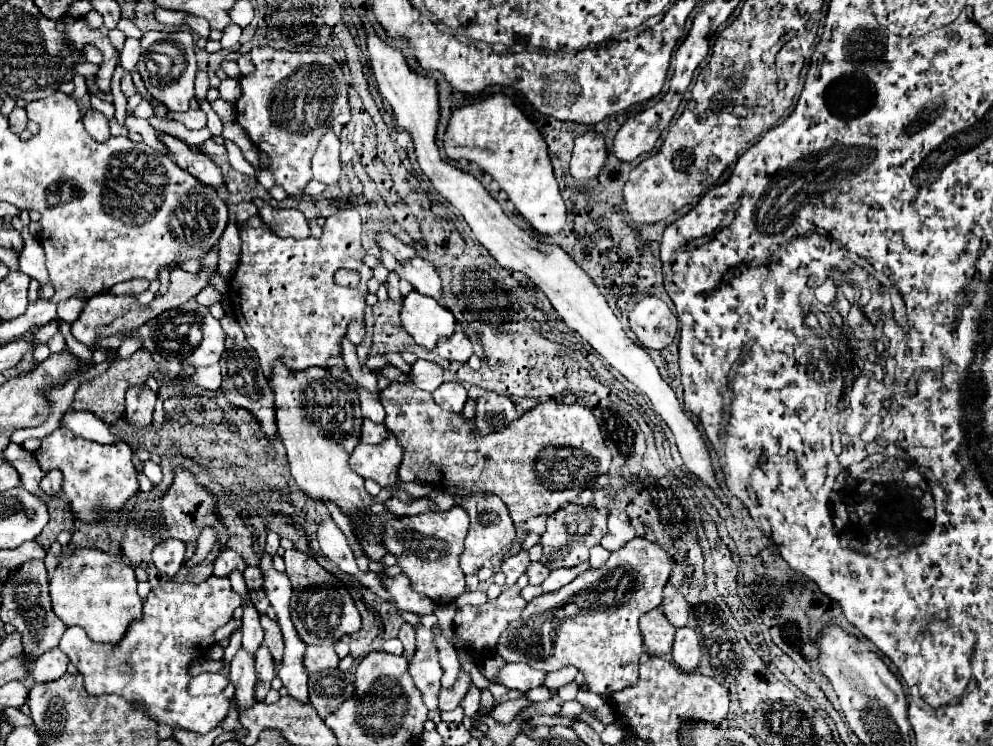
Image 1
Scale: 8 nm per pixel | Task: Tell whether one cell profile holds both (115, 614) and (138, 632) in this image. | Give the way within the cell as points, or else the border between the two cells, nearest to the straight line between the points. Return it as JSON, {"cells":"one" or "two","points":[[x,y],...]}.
{"cells":"two","points":[[107,643],[117,643],[123,638],[125,632],[128,631],[129,624],[132,624],[133,620],[140,619],[144,602]]}

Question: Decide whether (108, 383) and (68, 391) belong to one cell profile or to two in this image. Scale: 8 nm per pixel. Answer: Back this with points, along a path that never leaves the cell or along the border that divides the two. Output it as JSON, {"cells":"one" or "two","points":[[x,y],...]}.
{"cells":"two","points":[[72,407],[77,390],[84,383],[94,380],[94,377],[102,376],[113,366],[114,360],[107,358]]}

